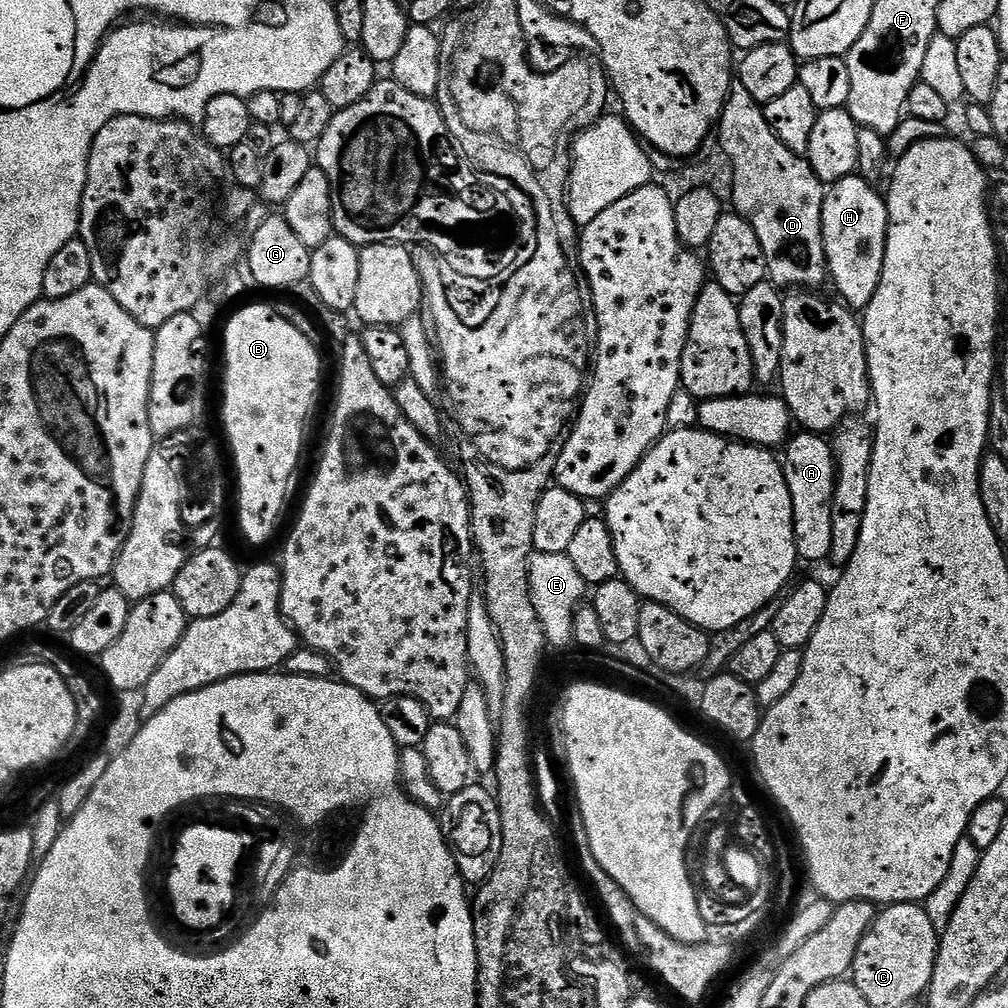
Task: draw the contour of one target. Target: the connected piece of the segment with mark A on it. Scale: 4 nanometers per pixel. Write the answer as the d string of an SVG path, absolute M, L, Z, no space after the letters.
M803 430L797 431L787 441L783 452L784 477L786 486L790 490L790 502L794 514L794 542L797 557L801 561L827 561L832 537L830 510L832 495L836 489L836 454L832 451L831 443L821 433Z

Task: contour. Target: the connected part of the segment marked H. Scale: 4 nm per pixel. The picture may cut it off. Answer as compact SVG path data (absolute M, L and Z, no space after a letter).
M853 174L842 178L837 184L827 189L822 206L822 234L828 259L828 274L831 283L836 283L836 288L840 291L839 299L853 310L867 308L882 278L882 266L886 254L886 234L888 233L888 205L885 197L881 193L879 196L876 192L879 191L873 185L866 183L858 174Z

